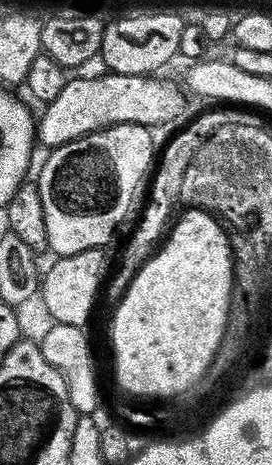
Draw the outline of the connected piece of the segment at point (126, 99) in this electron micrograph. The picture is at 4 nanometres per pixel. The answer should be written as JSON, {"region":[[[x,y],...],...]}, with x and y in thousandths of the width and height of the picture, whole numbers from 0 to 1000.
{"region":[[[393,153],[390,163],[287,163],[246,170],[235,194],[165,226],[132,258],[132,301],[173,320],[213,318],[239,301],[309,284],[349,284],[404,267],[529,267],[570,271],[654,249],[680,228],[673,191],[610,172],[548,163],[460,163]]]}

